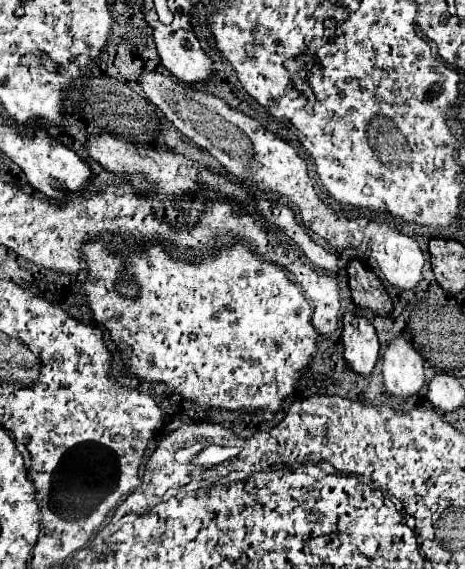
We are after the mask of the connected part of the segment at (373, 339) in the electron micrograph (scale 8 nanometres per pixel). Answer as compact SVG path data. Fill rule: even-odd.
M351 313L343 317L343 345L345 359L355 373L369 375L379 359L379 341L373 325Z

